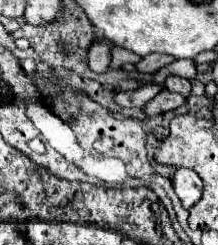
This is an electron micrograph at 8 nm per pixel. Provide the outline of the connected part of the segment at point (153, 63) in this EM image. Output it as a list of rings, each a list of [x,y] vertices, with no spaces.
[[[147,55],[147,57],[143,57],[139,63],[137,63],[137,69],[139,69],[139,73],[155,73],[155,71],[159,71],[161,67],[165,67],[165,65],[169,65],[169,63],[173,63],[175,59],[173,57],[165,57],[165,55]]]

